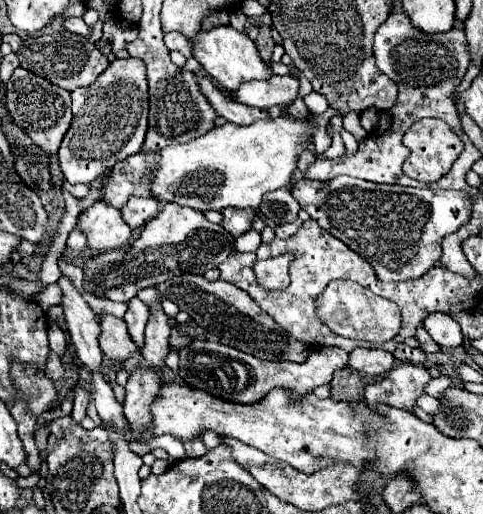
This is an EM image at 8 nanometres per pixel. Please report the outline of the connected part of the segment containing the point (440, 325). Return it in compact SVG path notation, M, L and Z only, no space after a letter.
M429 313L423 327L431 335L431 339L443 349L453 349L463 343L463 333L459 323L453 321L447 313Z

